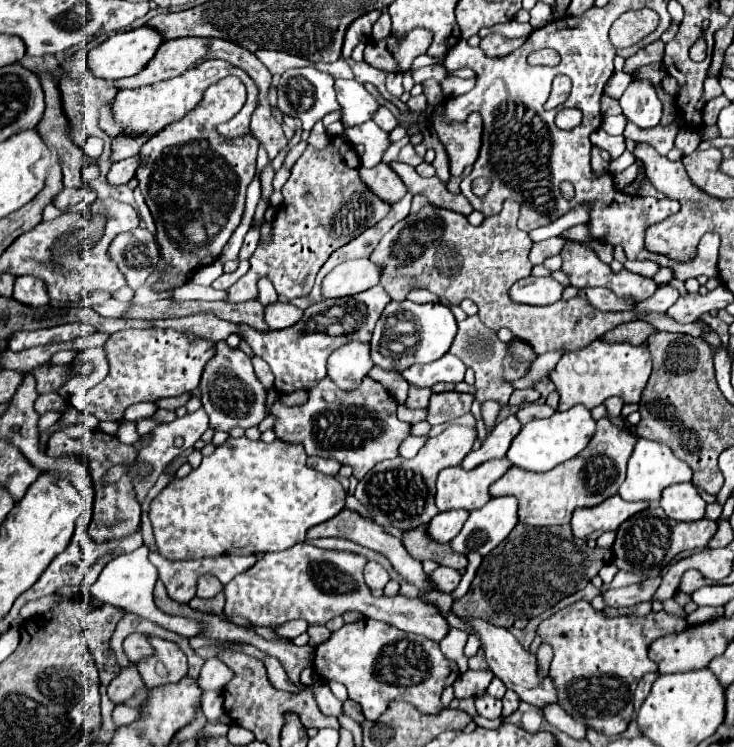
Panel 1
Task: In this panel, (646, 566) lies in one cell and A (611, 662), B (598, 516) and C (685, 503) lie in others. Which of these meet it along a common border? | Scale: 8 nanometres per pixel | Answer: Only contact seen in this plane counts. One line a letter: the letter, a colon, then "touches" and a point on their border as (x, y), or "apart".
A: apart
B: touches (631, 516)
C: touches (677, 520)

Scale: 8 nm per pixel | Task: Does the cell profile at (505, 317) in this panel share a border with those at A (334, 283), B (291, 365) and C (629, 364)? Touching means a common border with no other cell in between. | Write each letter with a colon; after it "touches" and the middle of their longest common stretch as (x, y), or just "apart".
A: touches (378, 266)
B: touches (385, 291)
C: touches (583, 346)

